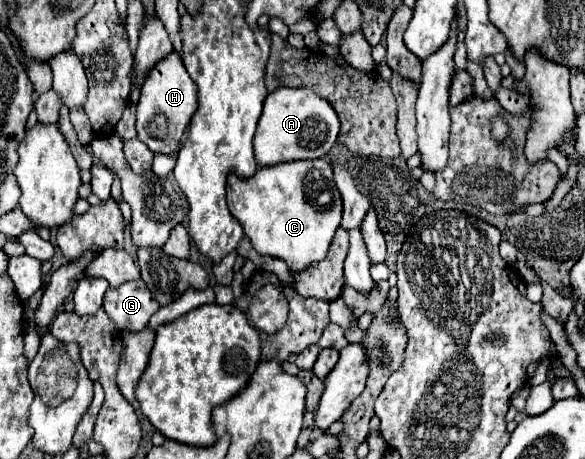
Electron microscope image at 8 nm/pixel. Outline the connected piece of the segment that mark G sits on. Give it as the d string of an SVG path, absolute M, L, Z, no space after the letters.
M126 281L116 289L108 289L104 295L104 309L118 325L118 329L142 331L150 317L160 309L160 305L152 299L144 281Z

